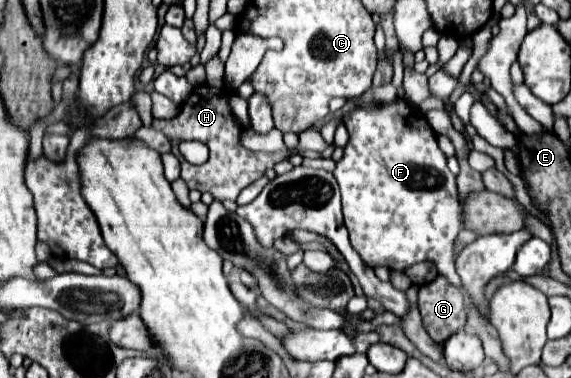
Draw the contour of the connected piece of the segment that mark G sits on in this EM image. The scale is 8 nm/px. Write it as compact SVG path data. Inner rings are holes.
M438 275L432 283L420 287L418 307L424 327L436 343L446 341L450 333L466 325L464 295L442 275Z

